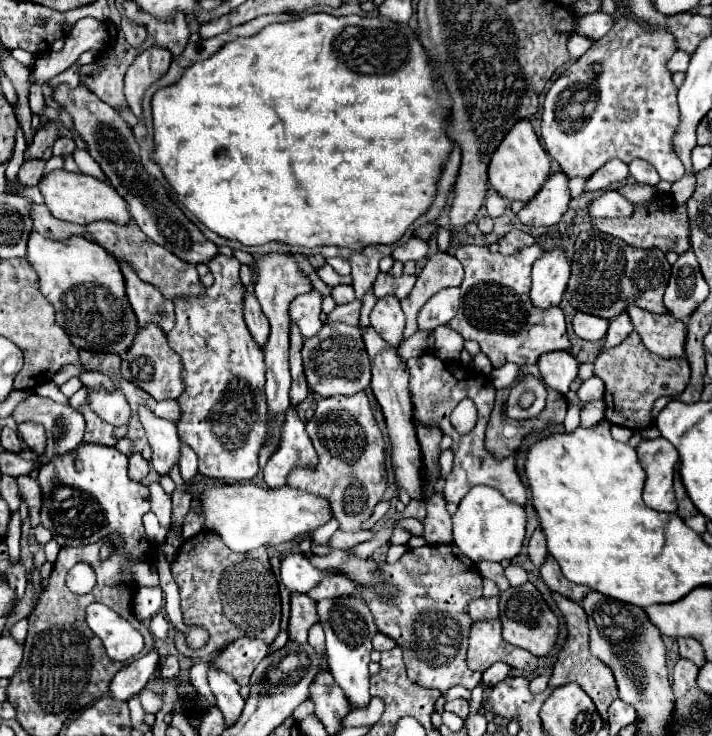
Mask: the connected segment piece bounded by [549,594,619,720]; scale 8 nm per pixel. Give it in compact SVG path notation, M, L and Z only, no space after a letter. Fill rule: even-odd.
M555 594L555 602L559 606L559 610L563 612L565 620L567 620L567 628L569 628L569 638L563 646L563 650L559 652L559 658L557 658L557 664L553 668L553 674L549 678L549 686L553 684L555 688L557 686L565 686L569 682L575 682L575 684L581 684L581 688L589 694L589 698L595 702L599 714L603 720L607 720L607 708L611 706L613 700L617 700L617 682L613 678L613 672L611 668L607 668L599 658L591 656L589 652L589 626L587 626L587 616L581 608L581 604L575 604L573 600L565 598L565 596L559 596Z

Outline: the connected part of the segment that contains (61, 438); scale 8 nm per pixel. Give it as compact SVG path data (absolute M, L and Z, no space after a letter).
M37 394L29 396L27 400L23 400L15 408L13 418L15 418L15 422L27 422L27 420L31 420L31 422L39 422L39 424L45 426L47 448L45 448L45 454L41 458L37 458L37 464L35 464L33 470L39 470L41 466L49 464L53 458L59 458L59 456L65 456L67 452L73 452L81 444L83 434L85 434L85 420L83 420L83 416L77 410L73 410L71 406L65 406L65 404L57 404L57 402L49 400L49 398L37 396Z

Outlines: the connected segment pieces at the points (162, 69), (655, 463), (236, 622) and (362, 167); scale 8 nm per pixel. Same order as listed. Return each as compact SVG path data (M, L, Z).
M149 48L141 56L135 58L131 68L125 74L125 98L129 102L131 112L141 120L141 100L145 90L155 84L163 74L167 74L167 68L171 64L173 56L165 48Z
M643 440L637 446L639 460L647 472L643 488L643 500L657 512L677 512L677 500L673 492L673 470L679 460L677 448L665 440Z
M203 530L201 534L183 542L183 548L179 548L179 554L175 558L171 572L173 572L173 578L179 586L181 612L183 612L185 624L187 626L203 626L209 632L207 644L199 650L191 650L185 642L185 634L175 632L175 646L183 656L209 658L209 656L217 654L225 642L235 642L237 638L261 638L269 644L277 638L279 626L281 626L281 596L279 596L279 584L277 584L277 578L271 570L269 556L267 556L265 548L255 550L255 552L235 554L223 544L223 540L217 532Z
M307 14L285 24L269 24L259 34L251 38L237 38L225 44L211 58L187 68L181 80L159 90L151 104L157 144L153 158L161 166L167 182L199 222L223 238L239 240L243 246L261 246L271 240L305 248L343 246L351 250L363 250L371 244L395 244L409 226L429 210L437 194L441 170L453 150L453 140L445 130L451 100L447 100L447 92L443 92L443 88L439 88L439 80L435 80L431 56L427 56L427 50L407 24L399 24L389 18L363 18L355 14L337 18L331 14Z

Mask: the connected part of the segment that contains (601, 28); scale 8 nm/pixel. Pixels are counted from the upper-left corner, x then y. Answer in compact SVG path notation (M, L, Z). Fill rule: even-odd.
M595 12L595 14L587 14L579 20L579 30L577 32L583 34L583 36L589 36L593 40L599 40L611 30L611 24L615 24L615 20L609 14Z

